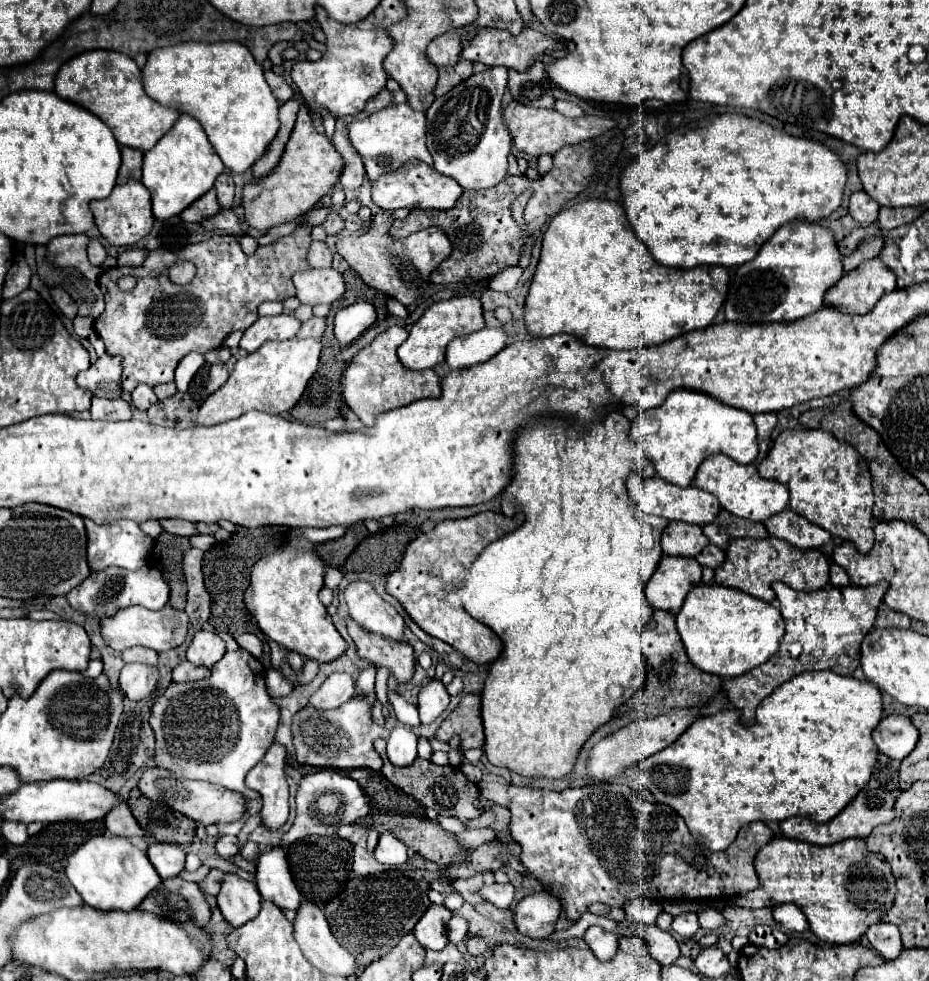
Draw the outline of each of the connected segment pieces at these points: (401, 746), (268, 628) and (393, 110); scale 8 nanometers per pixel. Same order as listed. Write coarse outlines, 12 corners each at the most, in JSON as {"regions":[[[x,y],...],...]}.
{"regions":[[[395,727],[387,739],[387,757],[407,767],[417,757],[417,737]],[[315,551],[255,563],[245,605],[283,649],[347,651],[317,597]],[[391,105],[349,123],[367,177],[433,165],[425,113]]]}

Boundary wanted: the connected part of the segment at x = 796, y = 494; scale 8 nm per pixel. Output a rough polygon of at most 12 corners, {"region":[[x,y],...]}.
{"region":[[785,429],[757,467],[789,507],[875,543],[867,461],[823,429]]}

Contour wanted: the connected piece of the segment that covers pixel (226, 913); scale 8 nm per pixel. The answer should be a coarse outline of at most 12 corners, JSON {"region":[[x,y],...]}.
{"region":[[231,873],[217,899],[225,921],[241,927],[257,917],[255,883]]}

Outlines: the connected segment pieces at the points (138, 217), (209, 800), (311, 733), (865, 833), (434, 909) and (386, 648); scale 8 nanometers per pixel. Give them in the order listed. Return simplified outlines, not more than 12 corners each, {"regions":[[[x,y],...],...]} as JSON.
{"regions":[[[141,181],[115,185],[91,203],[95,225],[115,247],[153,229],[151,193]],[[147,769],[145,797],[167,801],[203,825],[231,823],[247,811],[237,791]],[[355,697],[321,711],[305,705],[291,723],[297,761],[375,769],[373,741],[389,731]],[[863,787],[831,821],[781,821],[785,837],[833,845],[893,821],[895,797]],[[431,905],[413,929],[431,951],[447,945],[447,923],[453,913]],[[347,617],[359,657],[387,667],[397,683],[413,677],[409,643],[373,635]]]}

